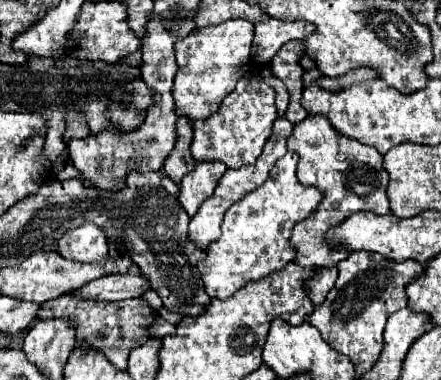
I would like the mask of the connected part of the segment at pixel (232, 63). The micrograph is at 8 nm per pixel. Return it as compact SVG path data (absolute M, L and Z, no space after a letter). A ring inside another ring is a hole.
M231 19L215 29L201 29L199 33L189 33L185 39L175 43L177 53L177 75L173 83L175 111L177 115L187 115L189 119L205 119L215 109L219 109L223 97L235 89L235 81L243 77L245 63L247 73L251 71L251 41L253 23L243 19Z

